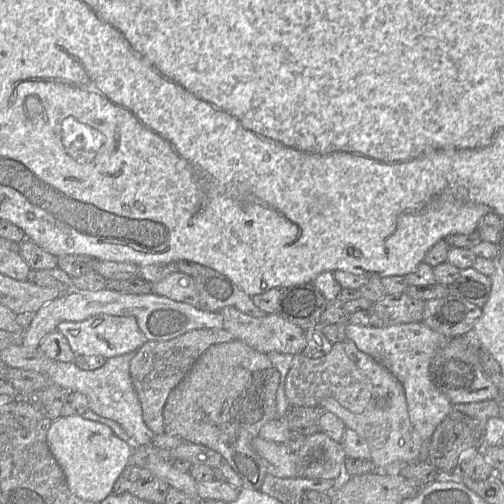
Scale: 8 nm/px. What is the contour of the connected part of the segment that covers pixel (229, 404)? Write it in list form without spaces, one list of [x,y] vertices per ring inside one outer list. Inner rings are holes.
[[[239,339],[211,345],[169,394],[163,410],[164,433],[217,451],[241,478],[243,487],[260,491],[268,473],[265,462],[252,446],[252,440],[259,436],[265,423],[277,418],[276,393],[279,382],[280,373],[266,353],[253,349]]]

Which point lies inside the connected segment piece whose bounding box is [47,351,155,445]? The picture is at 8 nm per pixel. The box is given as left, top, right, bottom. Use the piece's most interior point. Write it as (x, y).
(109, 389)

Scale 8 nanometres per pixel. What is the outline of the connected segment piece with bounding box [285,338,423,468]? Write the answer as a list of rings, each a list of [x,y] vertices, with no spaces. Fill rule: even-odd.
[[[348,338],[334,343],[330,352],[320,358],[294,355],[286,376],[285,394],[290,406],[321,407],[338,416],[366,441],[376,468],[385,468],[395,461],[419,460],[423,439],[410,421],[402,384]]]

